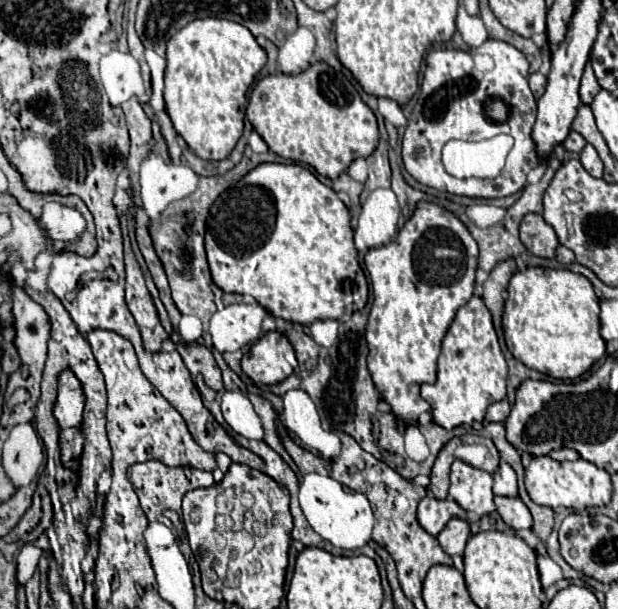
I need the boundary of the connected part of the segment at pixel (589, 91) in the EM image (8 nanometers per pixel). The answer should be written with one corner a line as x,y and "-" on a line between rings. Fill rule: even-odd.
588,61
586,67
584,67
584,75
582,75
582,81
580,81
580,99
582,103
592,103
594,95
598,95
602,87
598,85
596,81
596,75
594,75
594,69
592,69
592,63

